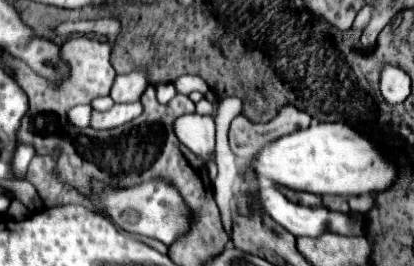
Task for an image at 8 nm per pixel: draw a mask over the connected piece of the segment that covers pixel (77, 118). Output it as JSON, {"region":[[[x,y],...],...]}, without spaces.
{"region":[[[74,106],[68,114],[70,118],[70,124],[72,126],[78,126],[78,128],[86,128],[90,126],[90,106]]]}

